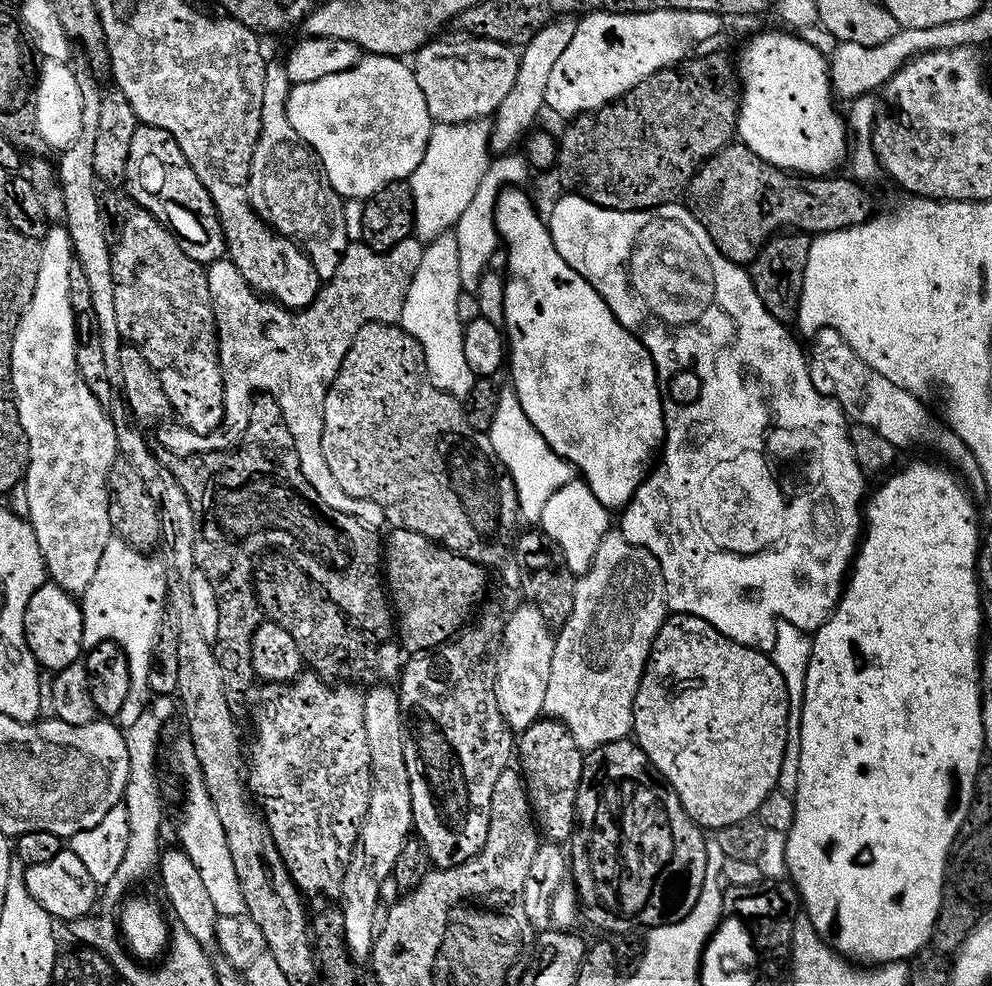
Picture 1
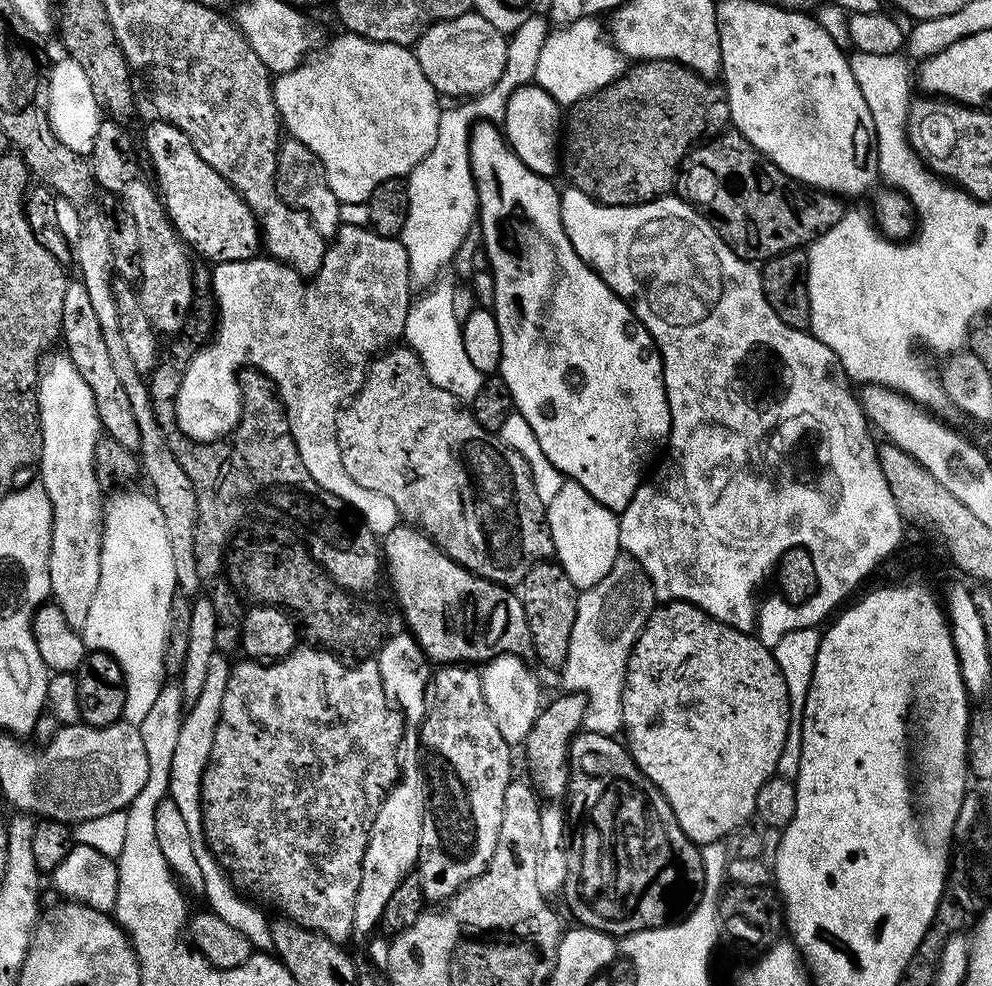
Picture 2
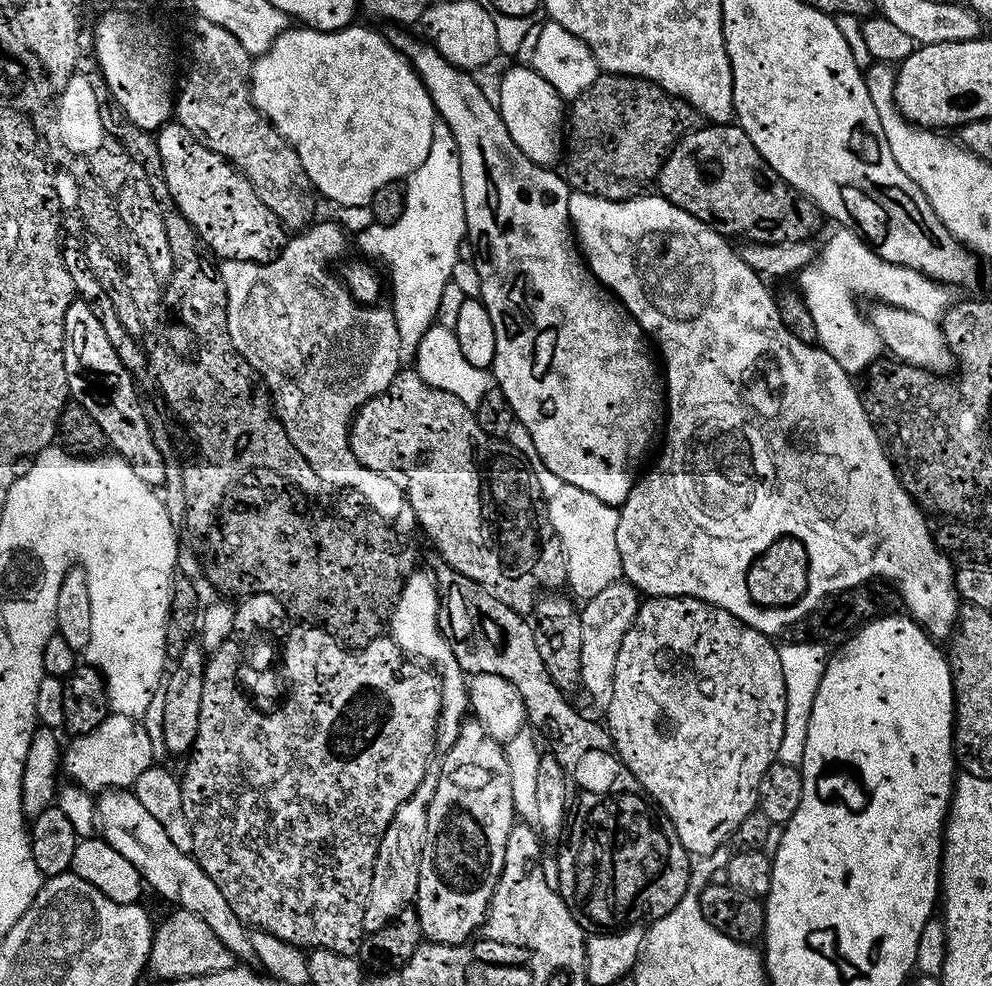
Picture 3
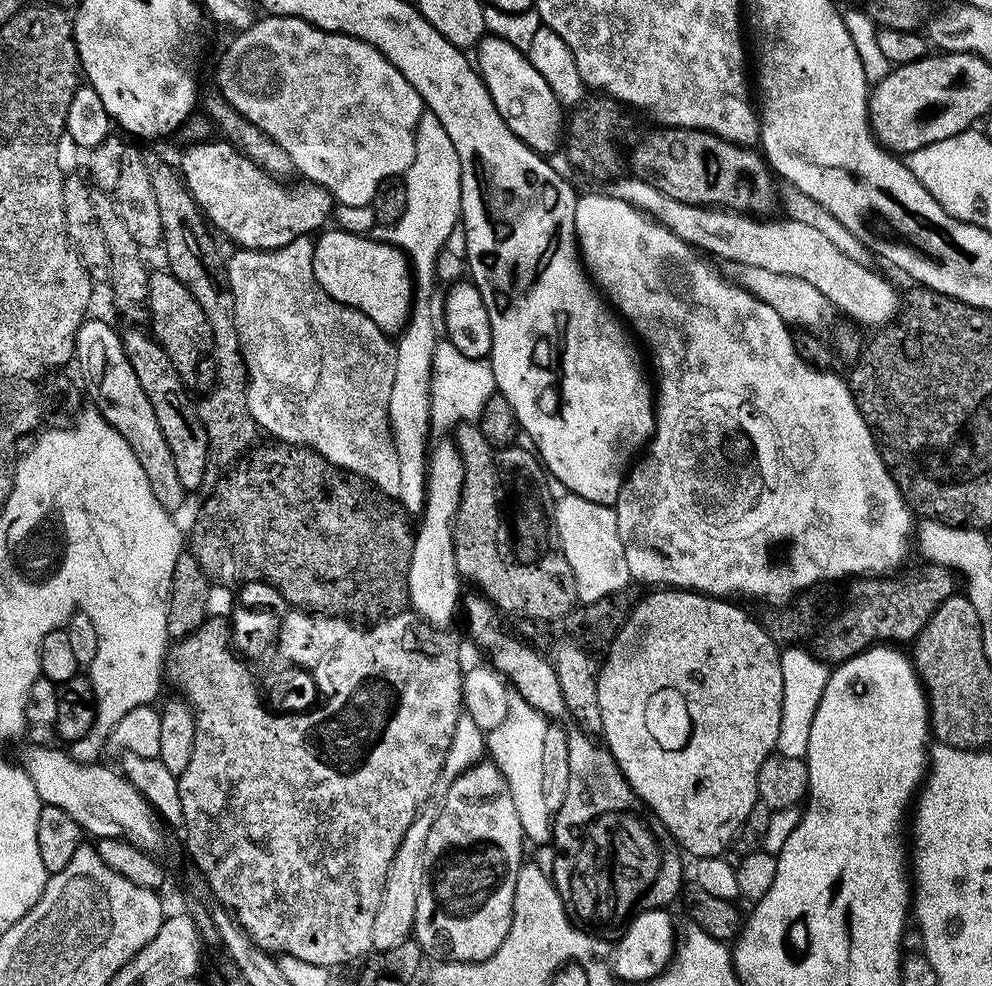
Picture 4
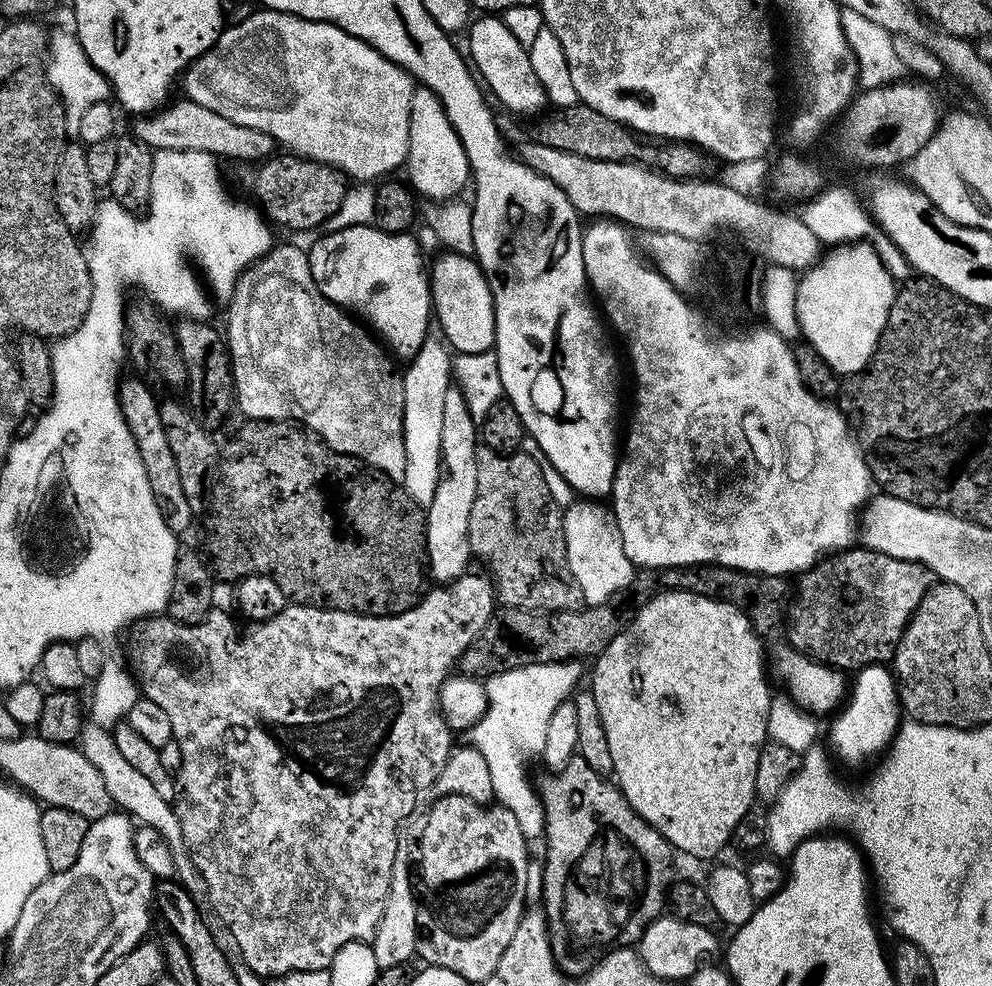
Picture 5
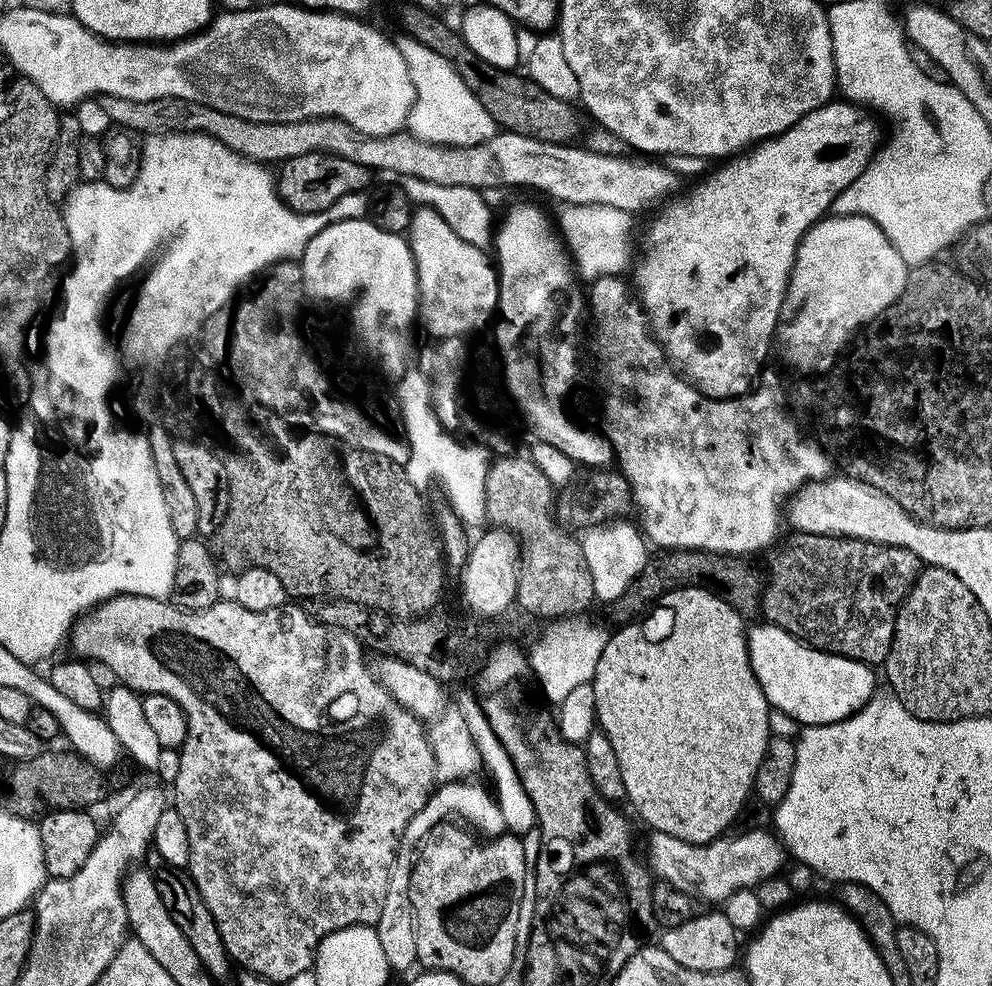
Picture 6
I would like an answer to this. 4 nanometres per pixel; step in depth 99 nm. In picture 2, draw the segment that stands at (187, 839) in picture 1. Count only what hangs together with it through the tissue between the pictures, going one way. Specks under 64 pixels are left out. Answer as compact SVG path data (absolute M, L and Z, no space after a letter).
M218 651L209 659L209 669L206 674L202 693L184 715L180 724L177 745L170 762L170 782L168 783L168 798L174 802L186 823L186 830L190 833L190 840L194 847L194 858L201 869L203 886L202 896L205 896L209 911L222 918L222 922L229 923L234 930L246 934L255 951L271 951L273 949L273 934L271 921L258 908L259 905L250 904L240 895L229 879L228 873L215 855L205 846L204 823L201 820L201 778L208 765L210 750L213 748L214 734L217 730L218 718L221 716L222 699L226 690L226 682L231 672L231 661Z

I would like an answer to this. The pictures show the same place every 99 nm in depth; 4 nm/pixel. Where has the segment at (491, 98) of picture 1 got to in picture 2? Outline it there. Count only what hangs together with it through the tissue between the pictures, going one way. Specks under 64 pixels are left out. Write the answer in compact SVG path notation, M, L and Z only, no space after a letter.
M473 10L458 18L430 25L416 41L414 51L418 66L422 66L422 74L426 74L430 86L434 86L441 97L475 98L490 90L502 78L508 41L509 37L494 30L486 18Z

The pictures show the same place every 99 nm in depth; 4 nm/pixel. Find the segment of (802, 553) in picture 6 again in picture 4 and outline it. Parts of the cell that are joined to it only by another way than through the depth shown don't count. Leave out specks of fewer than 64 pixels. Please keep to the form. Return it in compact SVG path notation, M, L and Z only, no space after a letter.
M931 562L925 563L923 566L925 567L924 576L912 576L909 580L892 580L896 578L881 578L876 574L867 578L853 579L849 583L852 585L848 588L848 605L845 606L836 628L830 629L825 636L820 634L815 637L814 651L816 655L825 664L835 666L845 664L850 658L862 654L868 648L876 647L877 644L891 642L896 646L904 646L907 640L912 640L915 636L917 639L923 633L924 627L928 625L928 620L934 614L934 610L938 610L938 606L942 606L942 602L946 602L946 598L950 598L957 591L957 577L951 568Z

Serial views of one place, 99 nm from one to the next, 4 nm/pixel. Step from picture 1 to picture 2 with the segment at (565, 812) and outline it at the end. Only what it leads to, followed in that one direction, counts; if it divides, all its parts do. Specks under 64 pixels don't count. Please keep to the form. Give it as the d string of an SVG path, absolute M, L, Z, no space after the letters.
M564 692L541 709L524 743L528 760L528 778L537 795L548 802L561 801L568 793L568 750L573 737L581 731L588 699L581 692Z

